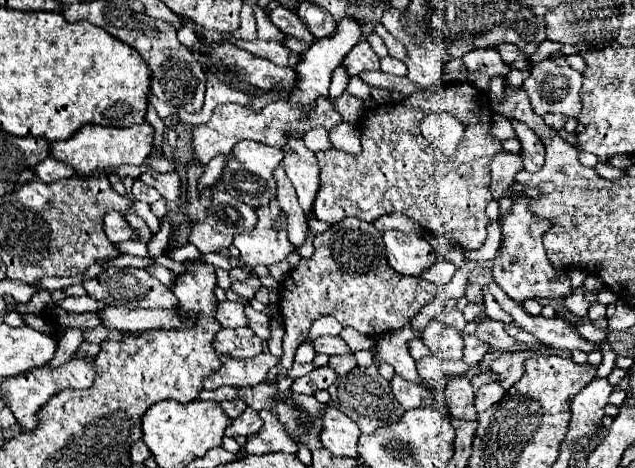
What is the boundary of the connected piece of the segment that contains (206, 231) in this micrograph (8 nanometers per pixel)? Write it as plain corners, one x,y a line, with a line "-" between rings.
215,189
211,207
207,209
207,219
193,225
189,241
201,253
217,253
227,249
235,235
241,235
243,231
253,231
255,221
255,209
231,197
227,191

